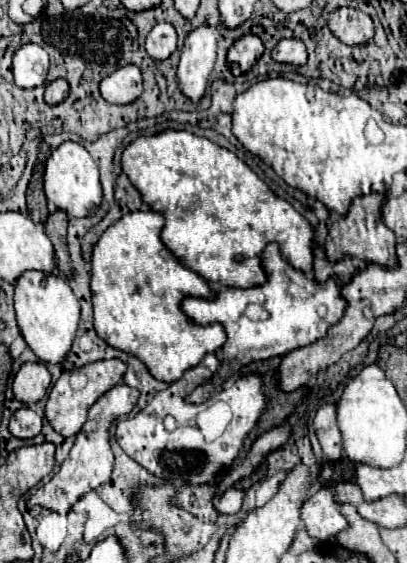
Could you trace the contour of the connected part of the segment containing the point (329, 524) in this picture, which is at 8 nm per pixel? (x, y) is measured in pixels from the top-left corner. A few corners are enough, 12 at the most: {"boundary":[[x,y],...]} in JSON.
{"boundary":[[319,489],[303,503],[309,537],[327,541],[347,529],[333,491]]}

